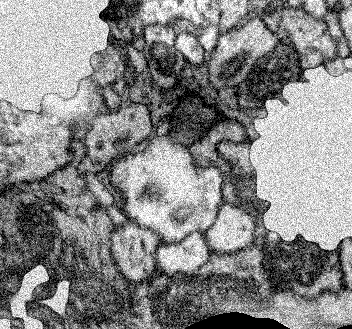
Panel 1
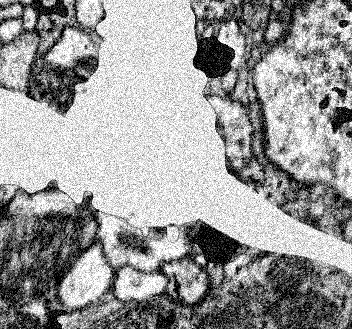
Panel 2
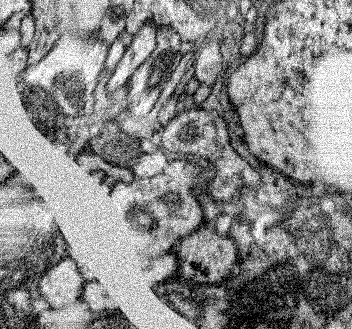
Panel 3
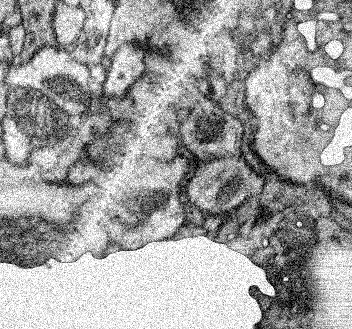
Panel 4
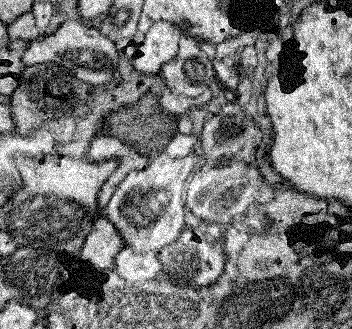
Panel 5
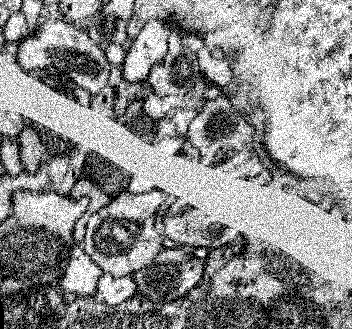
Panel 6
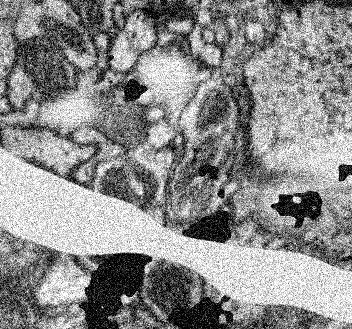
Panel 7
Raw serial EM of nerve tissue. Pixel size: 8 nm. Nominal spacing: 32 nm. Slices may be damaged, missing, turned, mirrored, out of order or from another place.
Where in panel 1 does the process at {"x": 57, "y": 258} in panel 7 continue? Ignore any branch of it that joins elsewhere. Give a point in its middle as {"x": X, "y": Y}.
{"x": 233, "y": 230}

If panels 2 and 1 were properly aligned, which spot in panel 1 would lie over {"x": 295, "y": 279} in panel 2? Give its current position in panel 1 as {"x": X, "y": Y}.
{"x": 35, "y": 238}

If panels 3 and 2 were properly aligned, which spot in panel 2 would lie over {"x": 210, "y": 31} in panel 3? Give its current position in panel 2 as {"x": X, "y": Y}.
{"x": 227, "y": 8}

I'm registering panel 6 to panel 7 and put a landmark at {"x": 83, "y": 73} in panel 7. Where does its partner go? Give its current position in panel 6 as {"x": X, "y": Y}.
{"x": 94, "y": 93}

